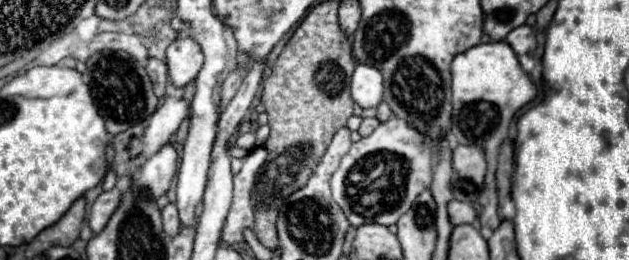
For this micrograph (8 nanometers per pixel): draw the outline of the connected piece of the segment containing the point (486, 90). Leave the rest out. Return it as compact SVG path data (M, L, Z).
M488 42L478 44L452 60L452 124L450 132L456 136L458 144L478 144L486 150L488 160L488 176L486 186L490 188L490 202L482 208L480 222L496 230L502 220L496 212L496 184L494 184L494 170L496 170L496 152L502 140L508 136L508 126L514 114L528 104L536 96L536 88L532 80L522 72L514 50L502 42Z

